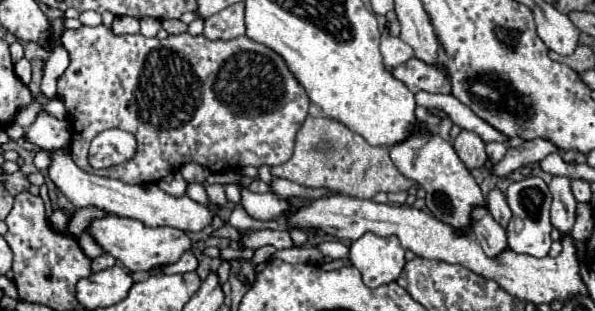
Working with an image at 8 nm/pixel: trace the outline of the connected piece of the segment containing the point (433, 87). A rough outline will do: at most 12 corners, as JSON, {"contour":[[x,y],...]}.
{"contour":[[417,57],[391,73],[413,93],[451,93],[441,61]]}

